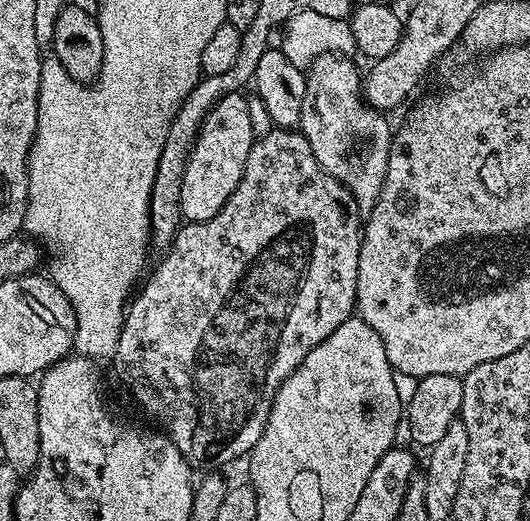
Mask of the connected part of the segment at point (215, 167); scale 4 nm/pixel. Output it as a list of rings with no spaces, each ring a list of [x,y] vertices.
[[[233,92],[220,100],[207,114],[199,138],[189,155],[187,170],[183,174],[181,214],[186,221],[215,218],[219,210],[235,194],[239,178],[243,178],[243,166],[247,166],[247,154],[255,142],[251,130],[251,110],[247,110],[247,99],[241,92]]]

